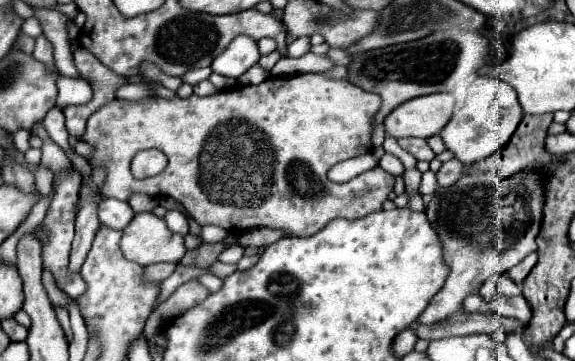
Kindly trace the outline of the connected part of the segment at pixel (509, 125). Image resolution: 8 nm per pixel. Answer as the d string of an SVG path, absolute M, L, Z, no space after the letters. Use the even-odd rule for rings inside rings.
M480 75L470 85L466 103L454 111L450 123L444 127L444 131L440 135L446 143L446 147L454 153L454 157L458 157L464 165L470 165L480 159L486 159L488 155L492 155L494 151L504 147L508 143L508 139L512 137L512 133L516 131L522 117L524 117L524 113L518 103L516 91L506 81L502 81L494 75Z

